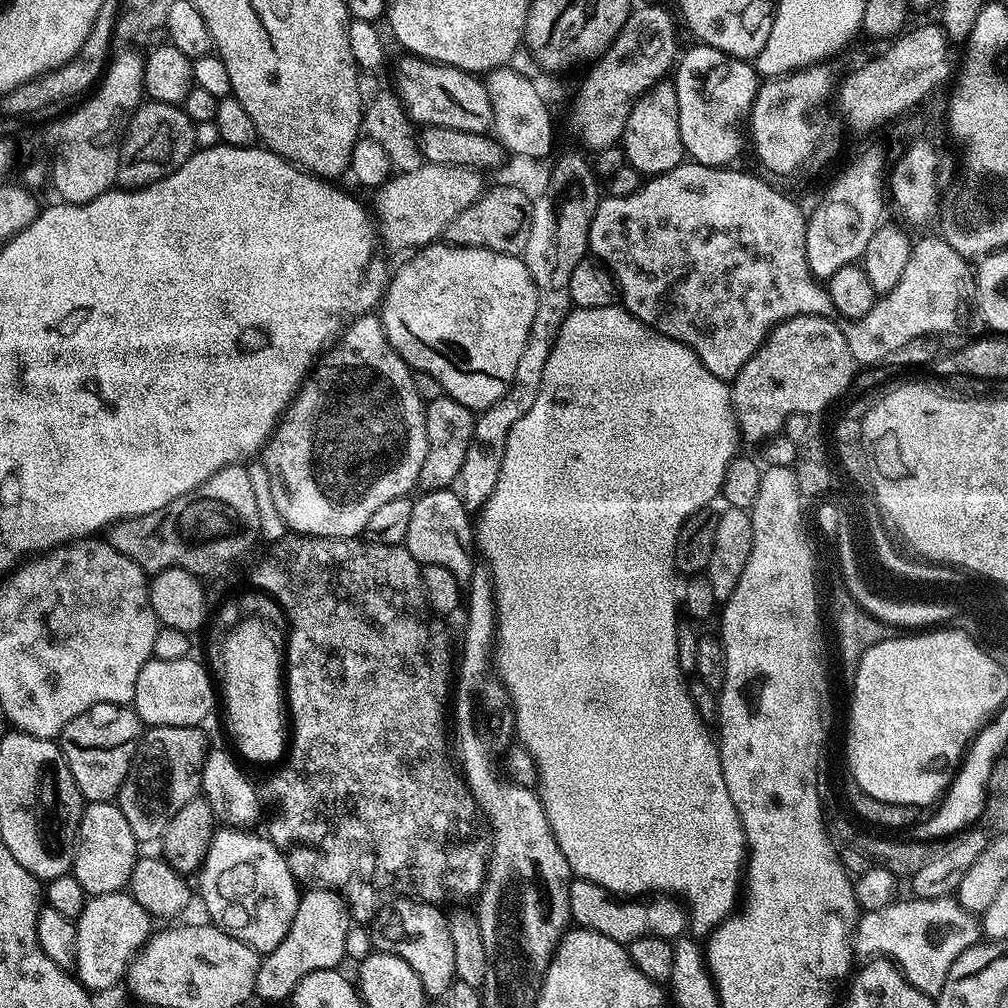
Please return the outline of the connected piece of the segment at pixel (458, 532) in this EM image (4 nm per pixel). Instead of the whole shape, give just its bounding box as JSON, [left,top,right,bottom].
[403,488,478,586]

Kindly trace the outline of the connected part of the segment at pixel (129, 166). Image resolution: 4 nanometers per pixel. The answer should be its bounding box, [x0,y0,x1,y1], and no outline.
[116,100,197,190]

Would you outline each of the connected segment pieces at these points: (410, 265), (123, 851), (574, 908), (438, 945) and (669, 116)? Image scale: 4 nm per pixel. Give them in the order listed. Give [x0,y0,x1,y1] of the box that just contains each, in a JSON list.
[[378,242,538,414],[71,800,138,897],[568,878,686,946],[370,898,456,998],[622,78,685,178]]

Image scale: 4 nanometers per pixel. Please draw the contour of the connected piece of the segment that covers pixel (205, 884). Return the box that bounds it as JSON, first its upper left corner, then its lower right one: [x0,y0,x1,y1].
[199,826,302,954]

